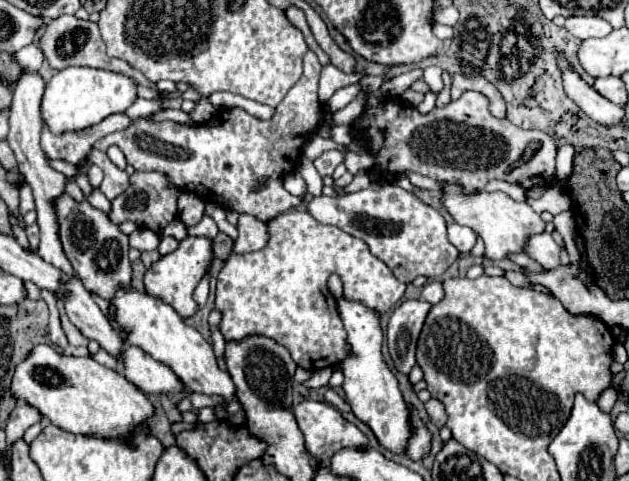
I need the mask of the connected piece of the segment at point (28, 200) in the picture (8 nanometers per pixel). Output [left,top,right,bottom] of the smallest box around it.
[20,183,34,213]

